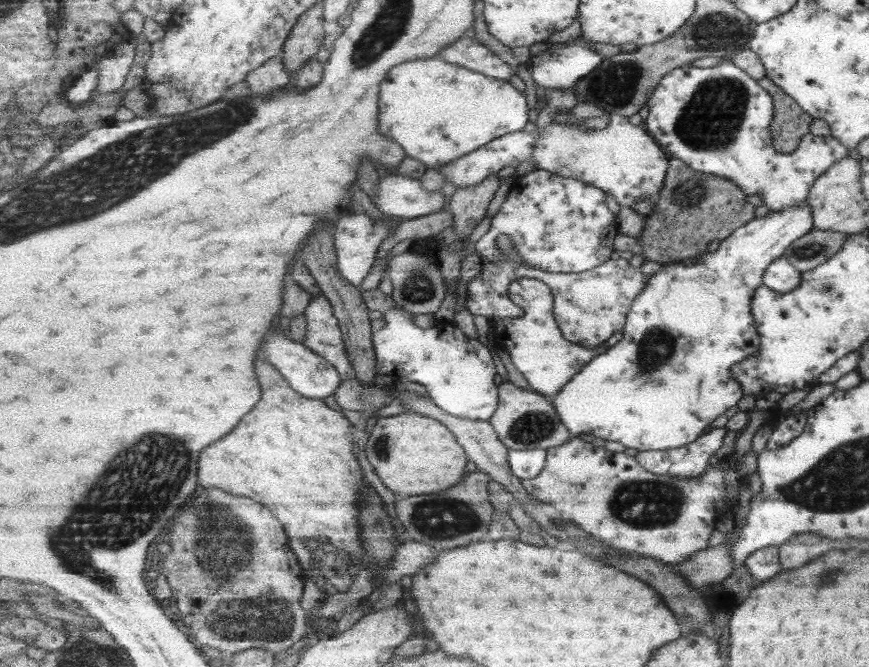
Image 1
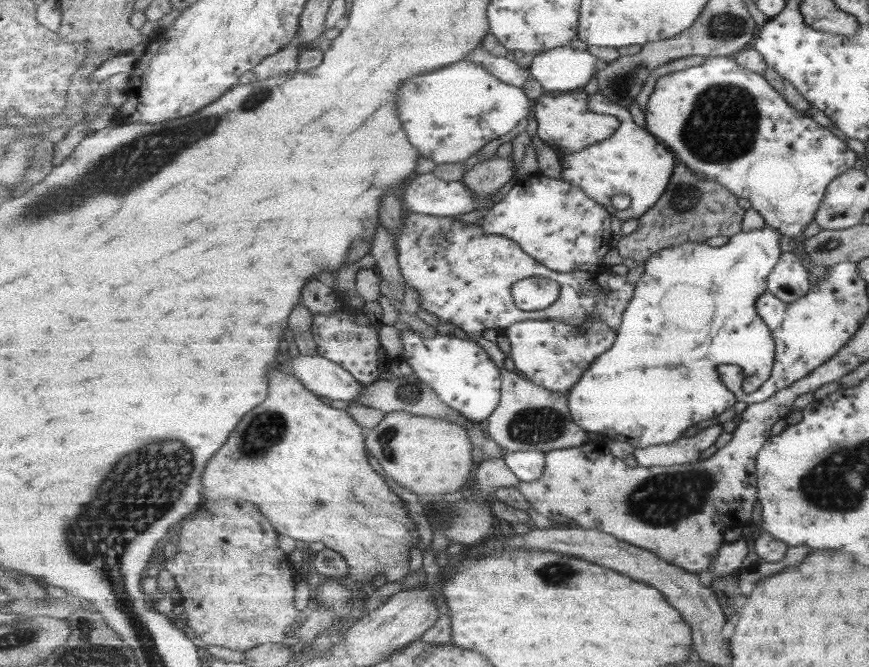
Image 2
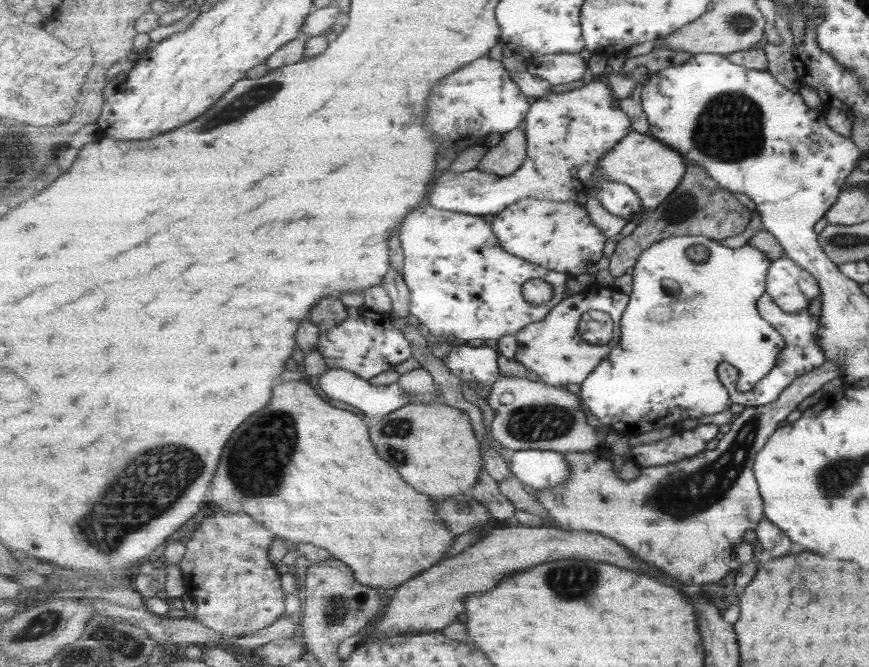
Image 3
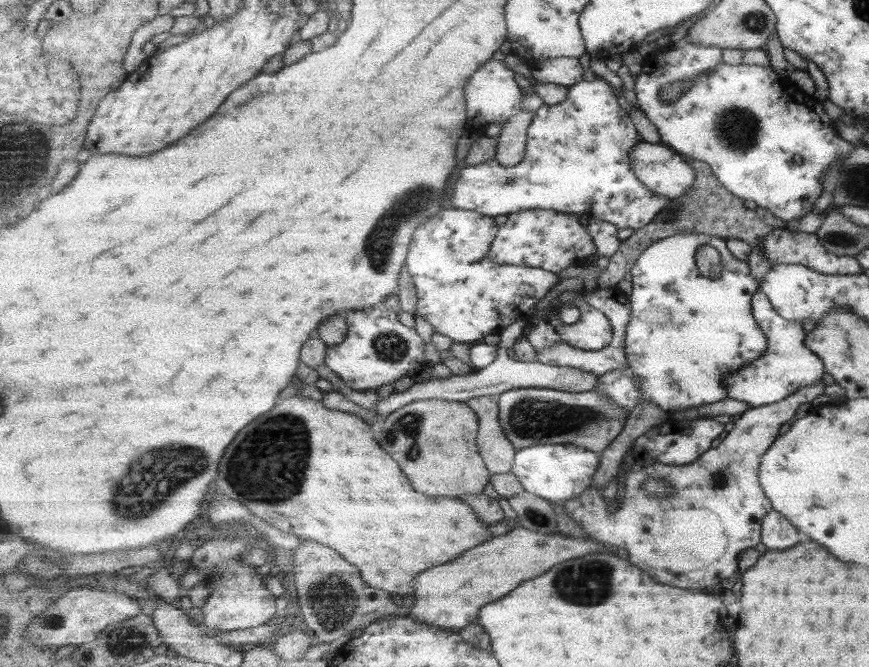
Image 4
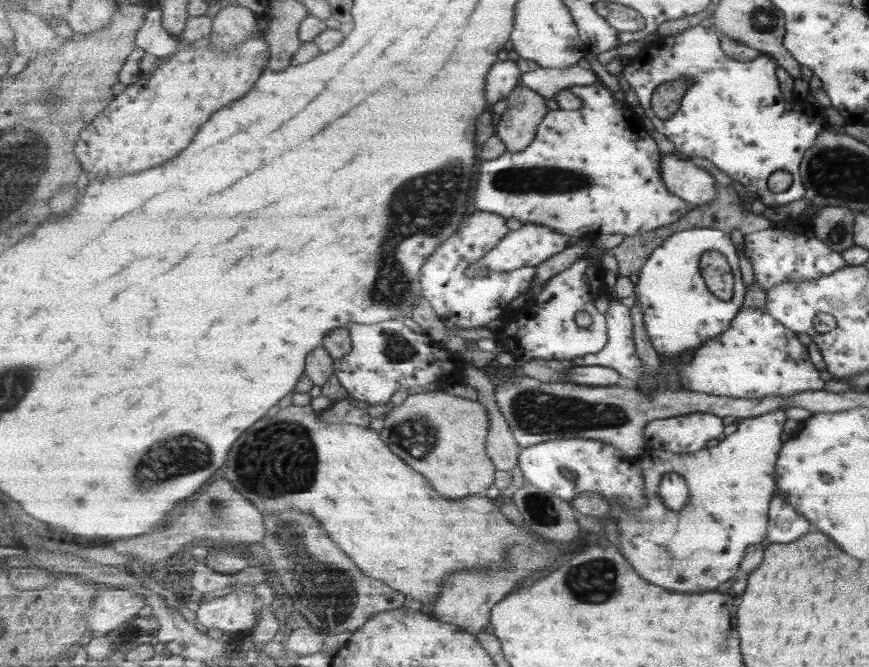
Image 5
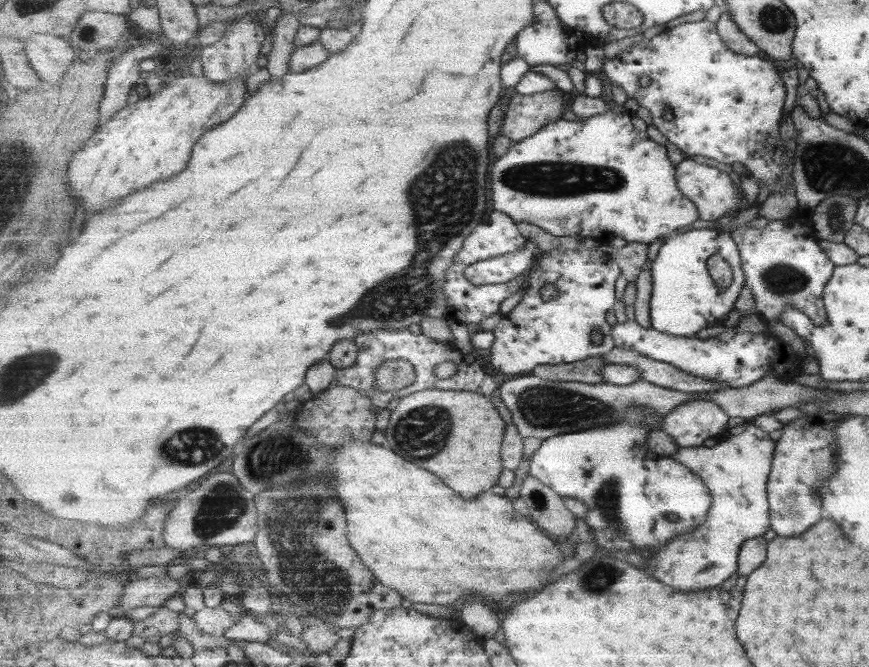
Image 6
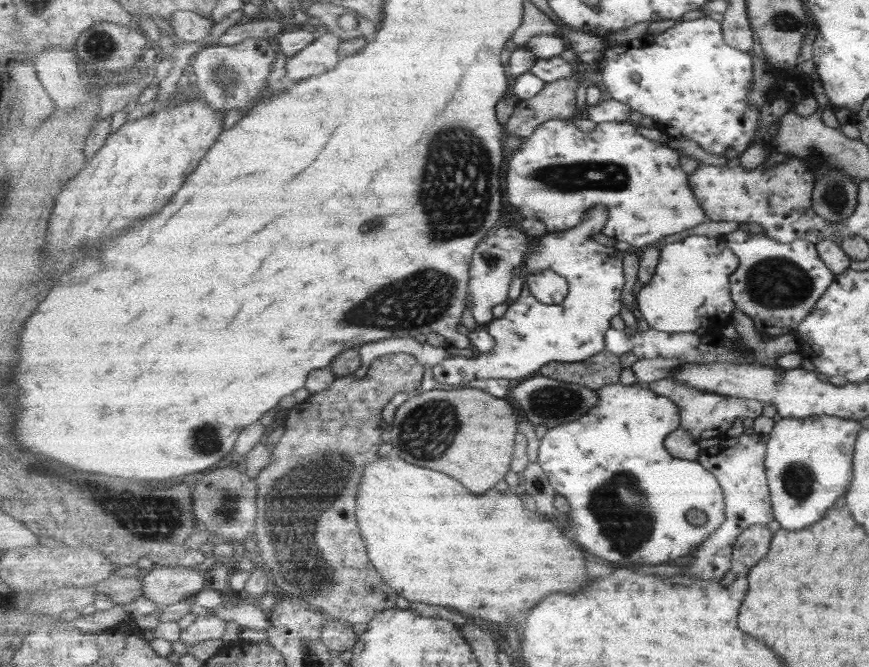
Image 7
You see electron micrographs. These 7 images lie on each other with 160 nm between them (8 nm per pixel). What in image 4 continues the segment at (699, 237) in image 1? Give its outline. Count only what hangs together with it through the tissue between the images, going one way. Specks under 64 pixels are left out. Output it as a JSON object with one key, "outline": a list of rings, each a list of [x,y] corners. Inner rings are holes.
{"outline":[[[692,160],[690,163],[692,168],[696,170],[696,184],[694,184],[692,190],[688,194],[672,199],[669,206],[664,208],[661,214],[657,215],[653,223],[649,223],[647,227],[635,231],[629,238],[622,241],[619,250],[610,258],[608,266],[598,275],[598,288],[615,287],[615,284],[619,284],[621,280],[629,278],[632,267],[636,266],[641,252],[658,240],[681,234],[681,232],[709,234],[748,242],[751,245],[751,256],[749,256],[748,263],[750,264],[752,275],[760,284],[763,275],[771,268],[767,259],[762,255],[760,242],[773,229],[761,222],[754,210],[747,208],[743,204],[741,197],[735,196],[728,188],[725,188],[725,185],[709,167],[709,164],[701,160]]]}

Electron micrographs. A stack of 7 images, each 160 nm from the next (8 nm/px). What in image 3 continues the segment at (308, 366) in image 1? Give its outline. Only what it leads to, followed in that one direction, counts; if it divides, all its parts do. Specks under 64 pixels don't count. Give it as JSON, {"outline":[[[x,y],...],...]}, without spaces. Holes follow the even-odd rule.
{"outline":[[[331,368],[317,380],[319,391],[326,397],[357,407],[372,420],[382,419],[408,404],[408,394],[397,382],[374,386],[354,372]]]}

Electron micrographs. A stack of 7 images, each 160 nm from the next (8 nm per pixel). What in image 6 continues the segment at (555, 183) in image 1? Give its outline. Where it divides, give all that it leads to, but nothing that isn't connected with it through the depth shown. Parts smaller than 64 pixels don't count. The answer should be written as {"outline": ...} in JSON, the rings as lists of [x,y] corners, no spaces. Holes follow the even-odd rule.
{"outline":[[[528,238],[528,243],[521,250],[515,252],[507,252],[503,255],[481,260],[466,268],[466,276],[473,284],[506,284],[517,278],[527,275],[537,262],[538,256],[541,254],[540,248]]]}

